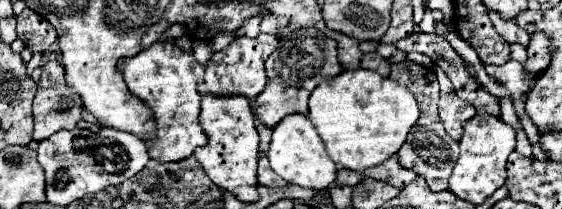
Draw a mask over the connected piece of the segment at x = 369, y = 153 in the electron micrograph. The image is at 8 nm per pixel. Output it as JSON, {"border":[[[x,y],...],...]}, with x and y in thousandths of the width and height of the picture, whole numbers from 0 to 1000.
{"border":[[[632,325],[632,335],[607,344],[593,383],[578,383],[575,402],[568,402],[557,431],[557,450],[550,469],[546,565],[564,612],[571,670],[582,699],[585,746],[593,756],[593,775],[600,794],[621,804],[621,813],[632,813],[632,823],[646,823],[653,804],[664,804],[664,794],[685,775],[692,746],[710,727],[710,708],[717,699],[728,622],[738,603],[738,584],[746,565],[746,507],[742,507],[738,459],[721,411],[714,411],[714,402],[699,392],[696,373],[678,364],[664,335]]]}

